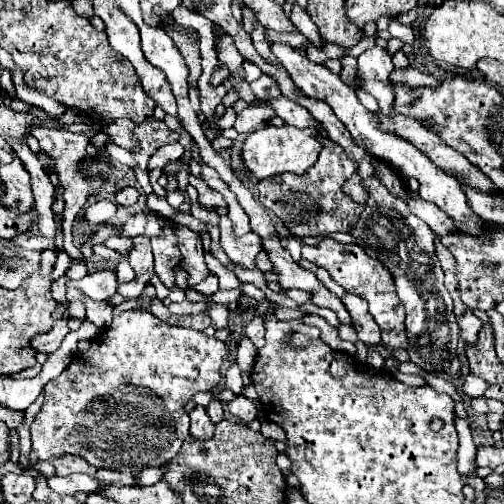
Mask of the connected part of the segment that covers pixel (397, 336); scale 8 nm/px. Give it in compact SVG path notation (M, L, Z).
M324 239L318 245L304 245L302 247L302 257L316 263L318 267L324 267L338 285L342 285L348 293L354 293L354 295L362 297L368 303L374 321L382 329L382 341L386 345L396 347L396 349L400 349L400 347L406 349L408 347L408 337L406 337L406 329L404 329L406 313L404 313L404 307L402 307L402 303L400 303L400 299L394 291L392 275L388 273L388 269L384 269L384 265L380 265L380 261L370 259L364 253L364 249L360 249L354 243L342 245L342 243L336 243L334 239Z

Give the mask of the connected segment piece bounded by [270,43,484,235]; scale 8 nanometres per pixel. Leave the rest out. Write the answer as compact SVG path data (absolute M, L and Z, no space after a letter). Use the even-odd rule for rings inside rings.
M272 43L272 53L278 57L278 61L282 63L282 67L290 73L296 89L304 95L304 97L310 97L310 99L320 99L320 101L326 101L332 111L336 113L336 117L348 127L348 131L352 133L352 137L356 141L362 141L364 143L364 149L382 159L382 161L388 161L390 165L394 165L398 171L402 171L406 177L414 177L420 181L420 197L424 201L430 201L434 205L438 205L446 215L450 215L454 219L454 225L460 229L460 231L466 231L472 235L480 235L484 231L484 221L480 221L480 217L476 217L476 213L472 213L472 209L468 209L468 199L466 199L466 193L464 189L458 185L458 181L454 177L448 177L448 173L444 173L436 163L432 163L420 149L416 149L410 141L406 141L404 137L396 135L396 133L390 133L386 129L382 129L382 125L376 121L376 115L372 111L368 111L356 97L356 91L346 85L340 75L332 73L328 67L324 65L316 65L312 63L306 55L300 55L298 51L294 51L290 45L286 43Z

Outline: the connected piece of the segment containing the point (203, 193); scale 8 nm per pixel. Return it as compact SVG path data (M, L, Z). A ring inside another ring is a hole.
M189 173L189 183L194 185L198 191L198 201L204 207L226 207L226 202L224 201L222 195L212 189L210 189L204 181L200 178L193 176Z

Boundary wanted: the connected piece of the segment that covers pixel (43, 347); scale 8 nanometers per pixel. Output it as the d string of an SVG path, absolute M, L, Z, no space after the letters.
M60 319L60 321L54 323L54 327L52 327L48 333L32 337L32 347L34 347L38 353L50 355L50 353L54 353L54 351L60 347L60 343L62 343L62 339L68 335L68 331L70 331L70 329L68 329L68 325L66 325L66 319Z

